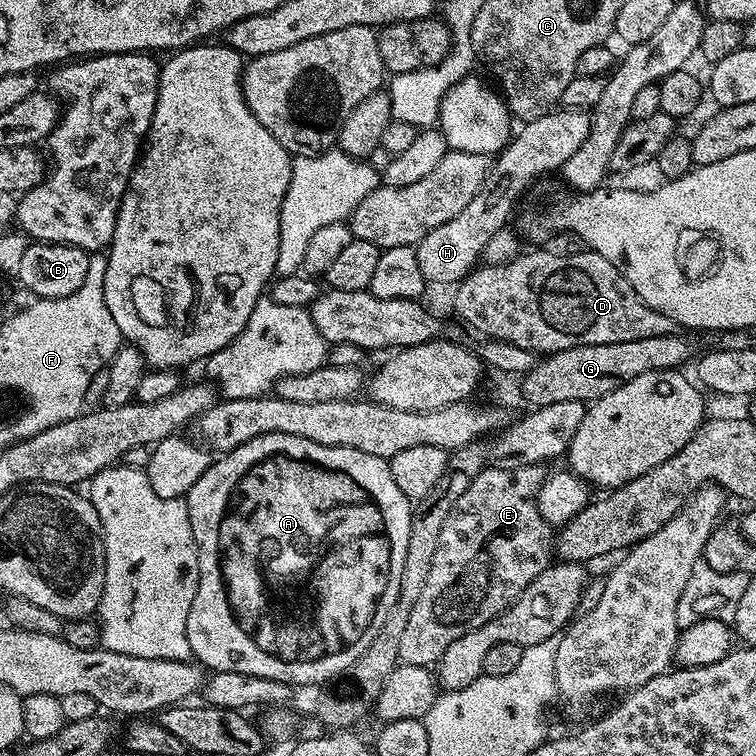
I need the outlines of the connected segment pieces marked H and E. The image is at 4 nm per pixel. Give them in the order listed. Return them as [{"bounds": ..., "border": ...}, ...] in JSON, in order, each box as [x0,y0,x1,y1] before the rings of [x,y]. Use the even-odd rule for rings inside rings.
[{"bounds":[415,107,592,285],"border":[[[566,107],[547,112],[542,118],[521,123],[508,147],[491,161],[478,194],[470,198],[470,206],[466,206],[462,214],[454,214],[450,222],[434,226],[434,230],[430,230],[430,234],[426,234],[426,238],[415,245],[418,266],[425,281],[429,285],[459,284],[477,267],[486,250],[486,242],[490,242],[498,230],[509,227],[508,219],[516,208],[516,199],[539,176],[547,172],[559,173],[568,159],[577,152],[578,146],[586,142],[586,134],[590,134],[591,125],[592,117],[585,109]]]},{"bounds":[398,465,554,666],"border":[[[545,465],[521,468],[486,466],[470,482],[470,490],[454,502],[450,518],[442,522],[438,551],[430,574],[398,646],[400,664],[434,666],[446,654],[450,642],[462,634],[486,626],[507,608],[550,567],[554,556],[554,528],[538,514],[536,492],[546,475]],[[549,559],[549,560],[548,560]]]}]

